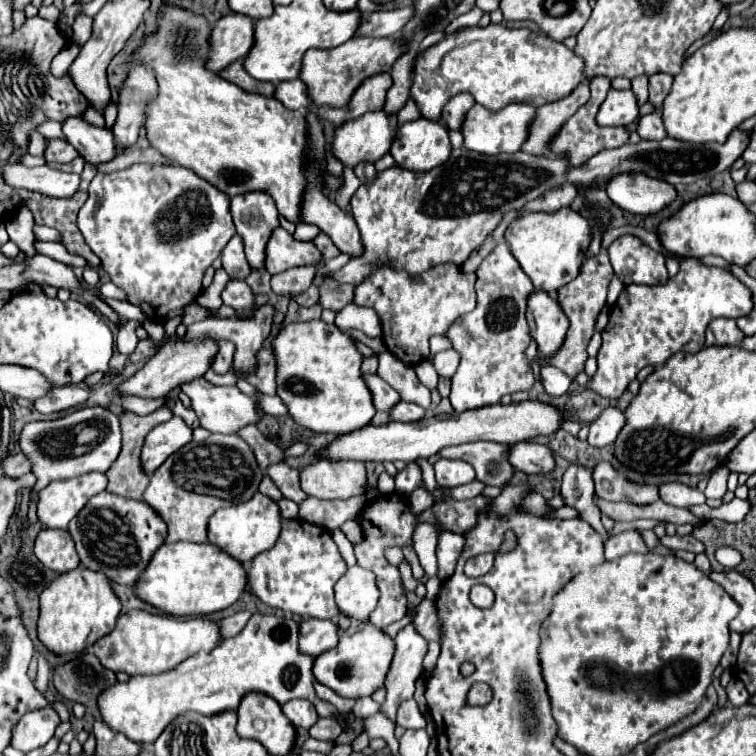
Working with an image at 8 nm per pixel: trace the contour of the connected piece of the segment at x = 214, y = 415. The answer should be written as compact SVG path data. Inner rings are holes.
M194 378L180 386L180 390L192 400L192 408L200 420L200 426L218 432L218 434L238 434L244 426L258 424L262 418L262 412L256 408L256 400L244 392L240 392L236 386L214 386L206 382L204 378Z

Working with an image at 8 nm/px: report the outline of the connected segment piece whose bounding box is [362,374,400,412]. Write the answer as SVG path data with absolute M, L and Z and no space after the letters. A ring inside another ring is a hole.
M362 374L362 376L366 380L366 386L370 388L372 400L376 404L374 408L382 412L390 412L390 408L400 400L398 392L388 382L384 382L378 374Z

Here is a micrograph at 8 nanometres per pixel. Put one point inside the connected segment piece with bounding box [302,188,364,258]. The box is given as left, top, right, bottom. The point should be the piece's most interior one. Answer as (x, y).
(319, 210)

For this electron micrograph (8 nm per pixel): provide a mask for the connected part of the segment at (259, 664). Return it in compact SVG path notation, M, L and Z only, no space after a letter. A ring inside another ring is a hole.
M254 614L248 620L246 628L238 636L220 640L220 644L212 652L208 652L208 654L198 652L164 674L134 676L128 682L116 682L114 686L106 688L106 692L102 692L102 696L98 696L98 712L100 712L102 722L110 730L120 732L134 742L154 742L176 716L180 716L188 710L194 710L204 716L214 716L224 710L236 710L242 696L250 690L264 692L264 694L272 696L278 704L284 704L294 698L308 698L316 706L318 716L336 718L338 710L332 704L326 704L324 700L320 700L312 688L312 682L314 682L312 662L314 662L312 656L298 652L298 622L292 616L280 618L280 616Z

